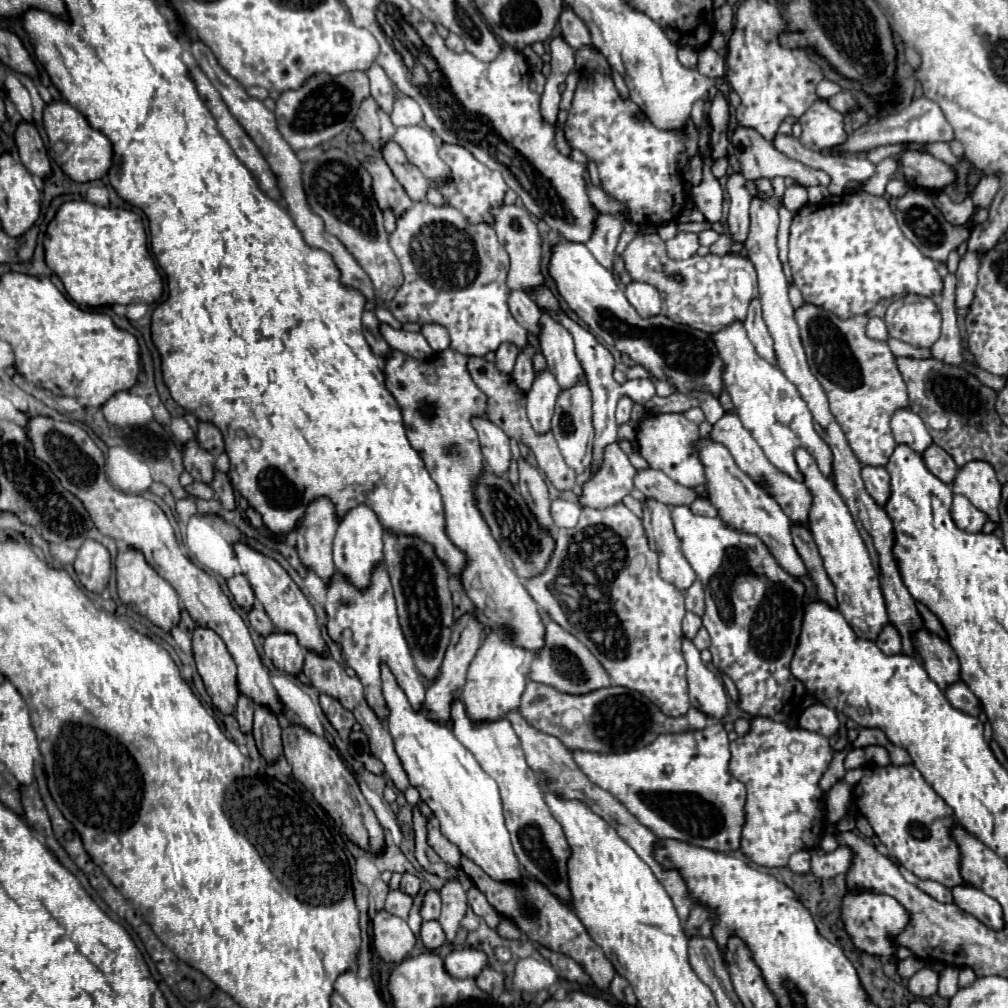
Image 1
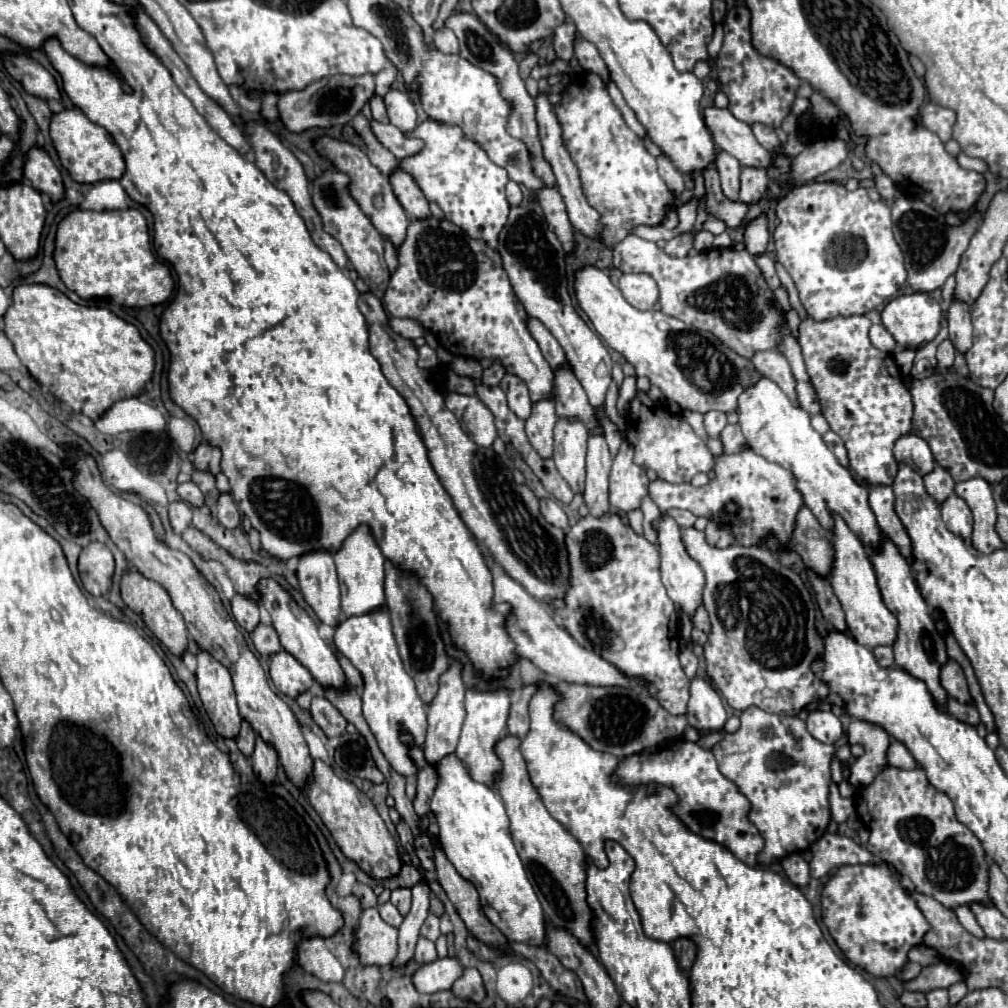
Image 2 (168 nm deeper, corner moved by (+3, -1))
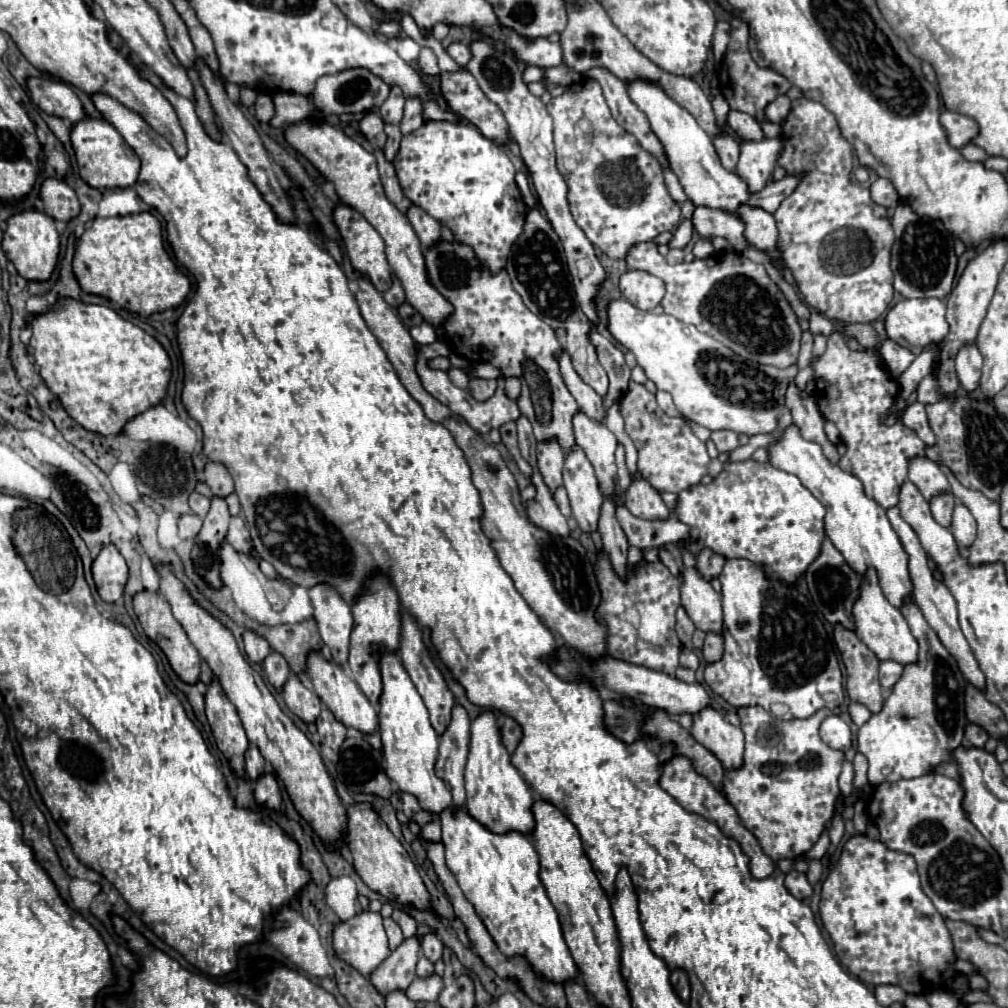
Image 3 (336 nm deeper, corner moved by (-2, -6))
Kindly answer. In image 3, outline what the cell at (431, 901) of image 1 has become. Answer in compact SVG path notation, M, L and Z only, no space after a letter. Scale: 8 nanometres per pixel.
M426 934L426 936L424 936L424 940L422 940L422 952L424 952L426 958L430 958L430 962L440 960L442 950L444 950L444 946L442 946L442 942L436 938L436 934Z

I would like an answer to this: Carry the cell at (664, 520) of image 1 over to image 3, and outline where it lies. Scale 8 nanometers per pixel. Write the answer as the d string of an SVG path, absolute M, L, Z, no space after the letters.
M682 550L682 560L682 606L698 630L722 634L722 598L696 572L696 558L688 550Z

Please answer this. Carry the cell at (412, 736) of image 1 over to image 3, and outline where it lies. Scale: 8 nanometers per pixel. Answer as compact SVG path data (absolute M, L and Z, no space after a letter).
M444 810L440 822L446 866L464 896L472 902L500 952L506 954L506 958L526 958L540 980L546 978L546 982L558 984L564 984L566 978L578 980L578 966L564 942L558 912L542 886L538 852L532 842L518 832L494 834L460 810Z

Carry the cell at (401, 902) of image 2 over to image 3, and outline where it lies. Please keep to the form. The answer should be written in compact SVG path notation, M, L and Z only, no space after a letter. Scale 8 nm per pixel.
M396 908L396 910L394 910L392 918L394 918L394 922L398 922L398 926L400 926L400 930L402 930L404 938L410 938L410 936L414 936L414 934L416 934L416 922L414 922L414 918L412 918L412 916L408 916L406 912L402 912L400 908Z

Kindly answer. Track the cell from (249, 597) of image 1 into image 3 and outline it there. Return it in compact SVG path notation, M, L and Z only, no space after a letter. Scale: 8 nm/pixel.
M244 632L244 652L254 664L262 664L264 658L270 654L270 646L264 638L254 632Z

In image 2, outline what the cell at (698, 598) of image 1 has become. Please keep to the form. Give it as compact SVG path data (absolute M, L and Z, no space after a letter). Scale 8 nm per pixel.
M701 605L701 607L697 607L697 611L695 611L695 615L693 615L693 625L697 627L697 629L701 629L701 631L705 631L705 633L709 633L709 629L711 629L711 625L709 625L709 617L707 617L707 611L705 611L705 607Z

